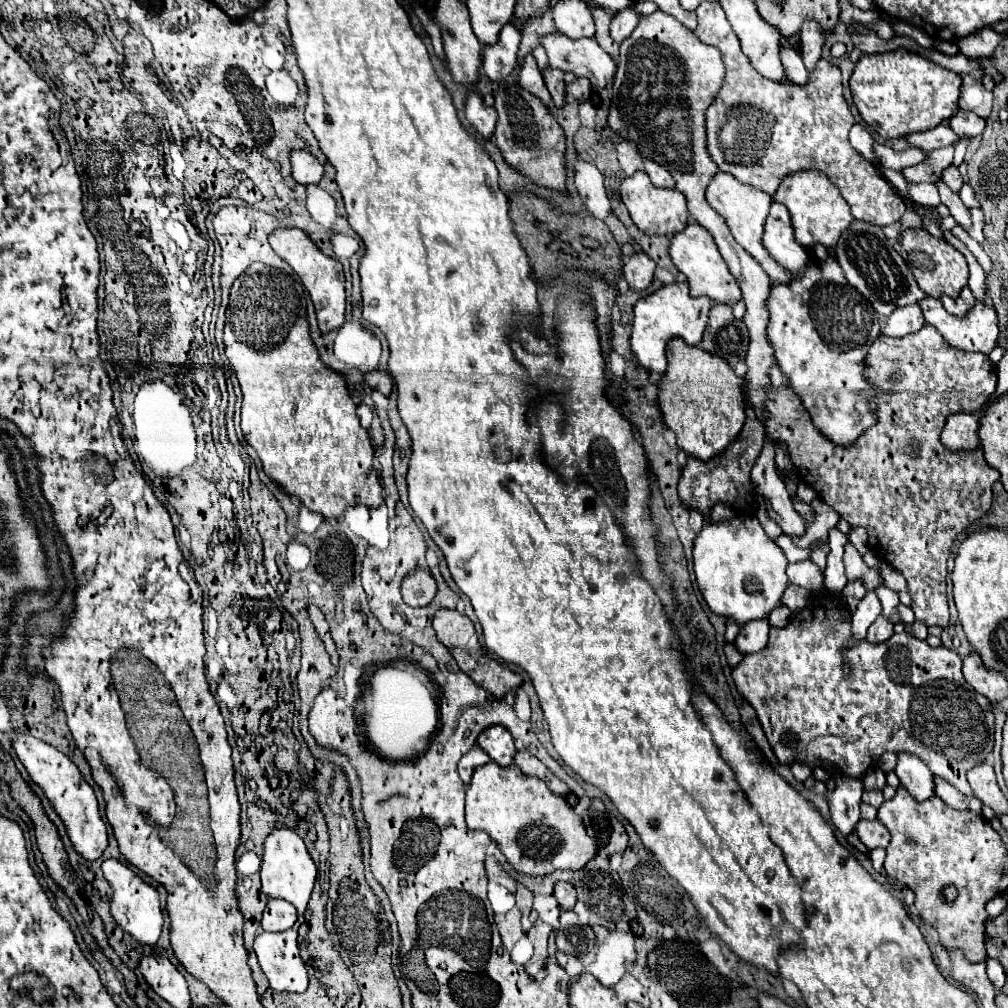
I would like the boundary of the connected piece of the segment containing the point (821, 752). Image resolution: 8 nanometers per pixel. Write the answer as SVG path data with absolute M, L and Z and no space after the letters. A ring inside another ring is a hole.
M828 592L814 594L812 600L810 600L810 606L806 606L804 610L794 614L790 618L788 626L784 626L784 628L772 626L770 628L770 640L768 640L766 648L756 652L756 654L744 656L744 660L732 670L732 678L734 678L734 684L736 684L738 692L742 694L742 698L746 698L754 706L754 710L758 712L760 722L768 722L770 720L770 734L766 734L766 738L768 738L768 742L770 742L770 746L772 746L772 750L774 750L774 754L776 754L780 764L800 762L800 764L806 764L810 768L816 768L822 762L828 762L838 772L854 776L854 778L860 778L870 766L874 766L878 762L878 758L884 752L908 752L908 754L920 756L922 762L936 776L948 780L964 796L972 796L972 788L966 782L966 772L970 768L974 768L976 764L984 762L986 756L992 752L992 746L994 746L994 714L992 714L992 704L990 704L990 700L986 696L978 694L970 684L966 684L966 680L962 676L962 658L954 650L948 650L944 646L932 648L932 646L928 646L928 642L918 640L918 638L908 636L908 634L894 634L892 638L888 638L886 642L880 642L880 644L870 644L868 640L860 640L858 642L858 640L852 638L852 622L850 622L848 610L844 608L844 602L836 600ZM842 660L848 660L852 664L852 678L844 678L842 668L840 668Z

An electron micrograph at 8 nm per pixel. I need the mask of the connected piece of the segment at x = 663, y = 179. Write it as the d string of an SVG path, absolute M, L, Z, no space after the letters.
M644 160L644 166L646 166L644 172L650 176L650 180L652 180L654 186L674 188L674 180L672 180L672 176L666 172L666 168L660 168L660 164L652 164L652 160Z

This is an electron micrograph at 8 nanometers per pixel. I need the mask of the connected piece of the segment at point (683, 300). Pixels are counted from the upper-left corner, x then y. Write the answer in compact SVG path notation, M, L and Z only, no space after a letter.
M676 282L670 286L662 286L658 292L638 300L634 306L634 320L632 320L632 336L630 336L630 348L638 364L646 372L664 374L666 370L666 344L672 338L684 338L688 346L698 346L702 340L702 334L706 330L708 322L708 310L710 300L708 298L692 298L688 294L686 282Z

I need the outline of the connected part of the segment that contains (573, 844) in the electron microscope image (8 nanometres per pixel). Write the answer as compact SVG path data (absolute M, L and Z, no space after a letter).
M488 762L474 770L472 782L466 788L466 824L470 830L488 832L500 852L506 856L508 864L520 874L544 876L554 870L580 870L598 850L590 836L584 832L580 816L568 806L568 802L562 796L550 792L544 780L522 774L516 764L502 768L496 762Z

